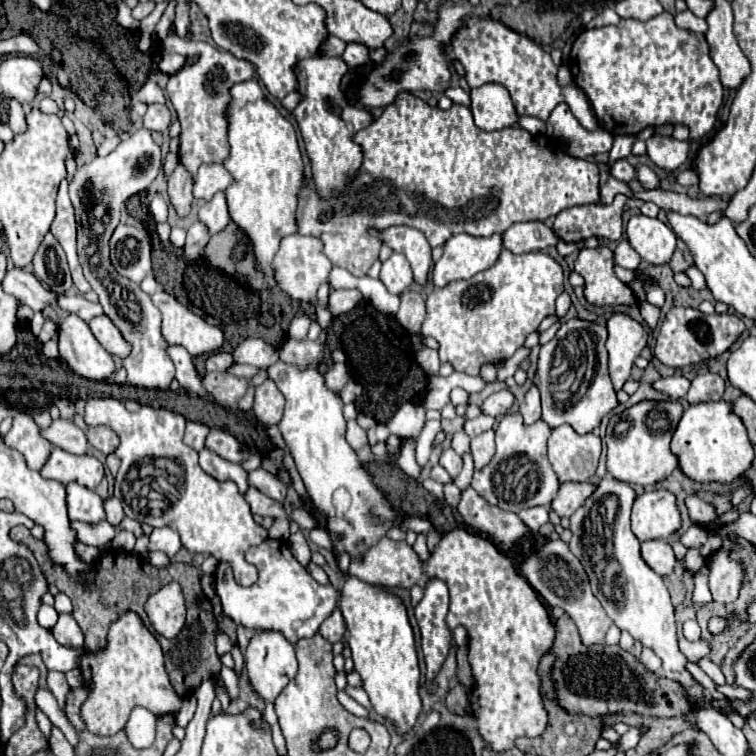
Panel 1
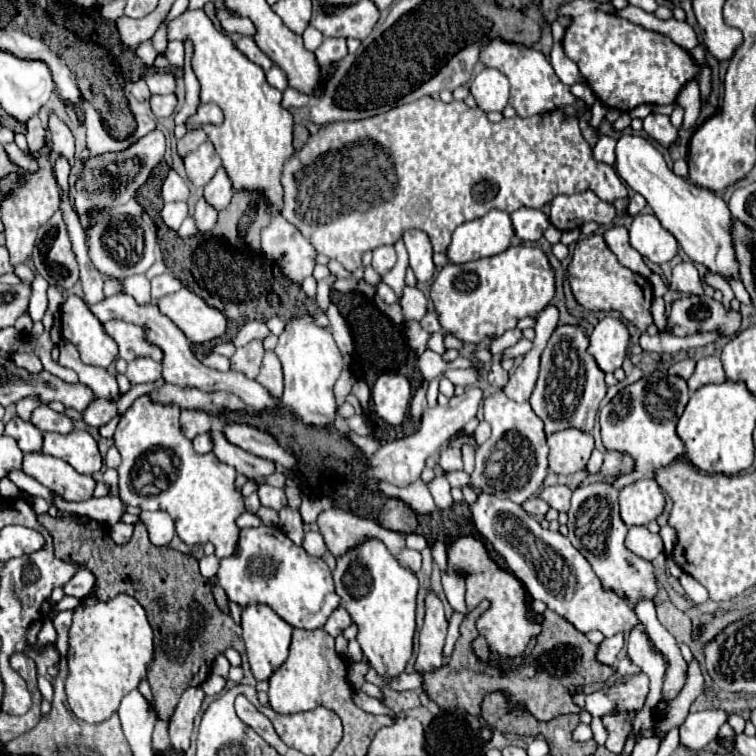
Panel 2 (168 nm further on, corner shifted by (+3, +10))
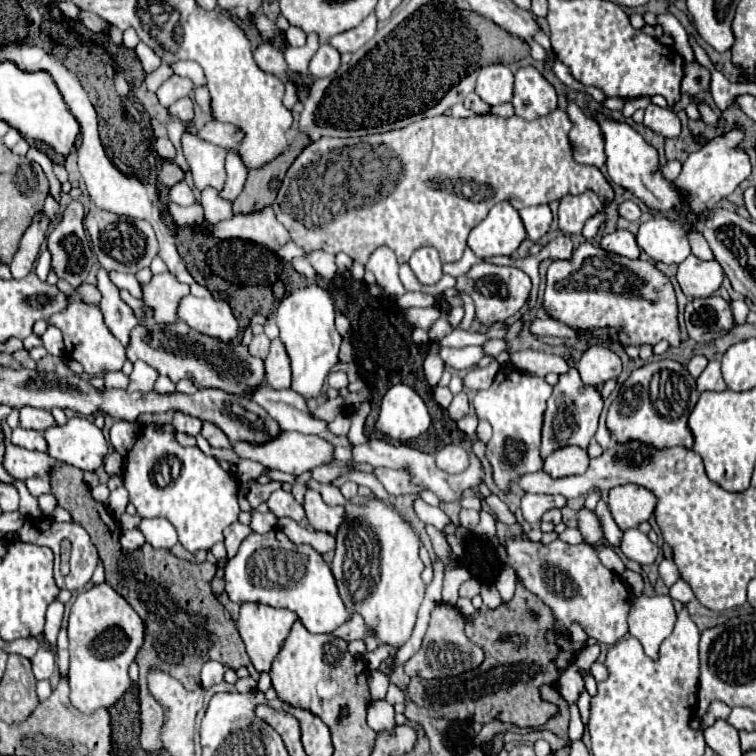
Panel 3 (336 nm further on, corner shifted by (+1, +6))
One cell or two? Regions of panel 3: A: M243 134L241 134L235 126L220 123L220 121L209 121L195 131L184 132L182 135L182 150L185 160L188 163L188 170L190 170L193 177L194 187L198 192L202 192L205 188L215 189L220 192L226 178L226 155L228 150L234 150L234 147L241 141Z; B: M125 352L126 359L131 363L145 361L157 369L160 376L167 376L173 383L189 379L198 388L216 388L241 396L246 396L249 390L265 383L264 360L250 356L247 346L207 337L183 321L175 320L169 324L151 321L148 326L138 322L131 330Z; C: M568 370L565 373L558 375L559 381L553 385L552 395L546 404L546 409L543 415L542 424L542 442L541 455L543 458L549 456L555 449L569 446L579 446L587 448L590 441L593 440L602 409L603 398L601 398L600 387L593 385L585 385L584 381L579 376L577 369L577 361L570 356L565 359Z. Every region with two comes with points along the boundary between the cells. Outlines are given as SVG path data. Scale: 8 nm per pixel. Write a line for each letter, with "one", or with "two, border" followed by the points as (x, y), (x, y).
A: two, border (194, 132), (201, 139), (209, 140), (227, 150)
B: one
C: one

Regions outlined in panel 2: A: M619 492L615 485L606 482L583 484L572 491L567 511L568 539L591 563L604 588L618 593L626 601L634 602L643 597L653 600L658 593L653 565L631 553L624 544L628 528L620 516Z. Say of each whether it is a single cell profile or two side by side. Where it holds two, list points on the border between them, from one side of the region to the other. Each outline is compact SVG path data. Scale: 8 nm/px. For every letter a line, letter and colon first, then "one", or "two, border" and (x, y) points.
A: one

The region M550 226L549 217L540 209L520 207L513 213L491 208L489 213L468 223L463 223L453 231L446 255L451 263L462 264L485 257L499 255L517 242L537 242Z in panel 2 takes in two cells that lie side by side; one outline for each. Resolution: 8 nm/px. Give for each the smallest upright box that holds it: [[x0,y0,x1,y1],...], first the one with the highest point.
[[510,207,551,242],[446,208,515,264]]

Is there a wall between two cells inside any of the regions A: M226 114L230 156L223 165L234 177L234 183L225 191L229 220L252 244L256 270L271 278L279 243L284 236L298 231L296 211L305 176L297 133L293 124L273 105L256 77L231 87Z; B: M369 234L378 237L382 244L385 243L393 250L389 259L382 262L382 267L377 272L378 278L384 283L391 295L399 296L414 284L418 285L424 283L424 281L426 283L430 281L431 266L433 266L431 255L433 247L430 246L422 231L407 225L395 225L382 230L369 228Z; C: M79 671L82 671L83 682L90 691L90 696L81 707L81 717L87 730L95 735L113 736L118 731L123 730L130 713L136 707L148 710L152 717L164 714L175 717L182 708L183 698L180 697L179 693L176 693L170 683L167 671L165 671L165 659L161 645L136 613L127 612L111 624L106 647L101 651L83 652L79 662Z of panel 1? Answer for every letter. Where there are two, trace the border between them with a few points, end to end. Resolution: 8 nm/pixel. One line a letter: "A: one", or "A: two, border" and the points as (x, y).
A: one
B: two, border (393, 252), (400, 251), (404, 255), (410, 265), (414, 283)
C: one

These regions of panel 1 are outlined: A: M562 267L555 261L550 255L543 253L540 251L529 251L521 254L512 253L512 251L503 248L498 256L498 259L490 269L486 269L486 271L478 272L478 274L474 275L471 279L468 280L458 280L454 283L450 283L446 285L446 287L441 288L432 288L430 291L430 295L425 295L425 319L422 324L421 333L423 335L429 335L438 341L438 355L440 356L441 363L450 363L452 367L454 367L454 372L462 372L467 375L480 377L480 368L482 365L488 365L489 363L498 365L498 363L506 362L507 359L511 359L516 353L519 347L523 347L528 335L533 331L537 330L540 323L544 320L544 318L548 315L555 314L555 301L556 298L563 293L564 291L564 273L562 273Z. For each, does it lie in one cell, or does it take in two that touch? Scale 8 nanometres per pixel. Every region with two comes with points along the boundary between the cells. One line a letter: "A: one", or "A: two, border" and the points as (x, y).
A: one

